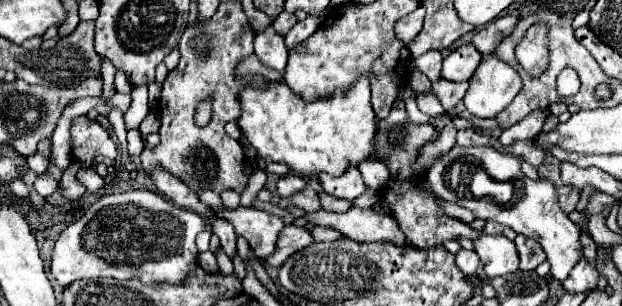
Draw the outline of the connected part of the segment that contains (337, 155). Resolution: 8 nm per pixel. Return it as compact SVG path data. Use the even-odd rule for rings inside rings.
M368 78L356 80L350 88L336 90L328 100L316 100L316 102L304 102L298 94L294 94L286 82L272 82L268 88L252 88L246 86L240 92L242 102L242 116L238 118L240 128L246 132L248 142L258 150L258 154L264 160L282 162L292 172L304 174L306 172L328 172L332 176L342 176L346 168L352 164L360 164L372 154L372 148L376 146L376 114L370 104L370 82Z

